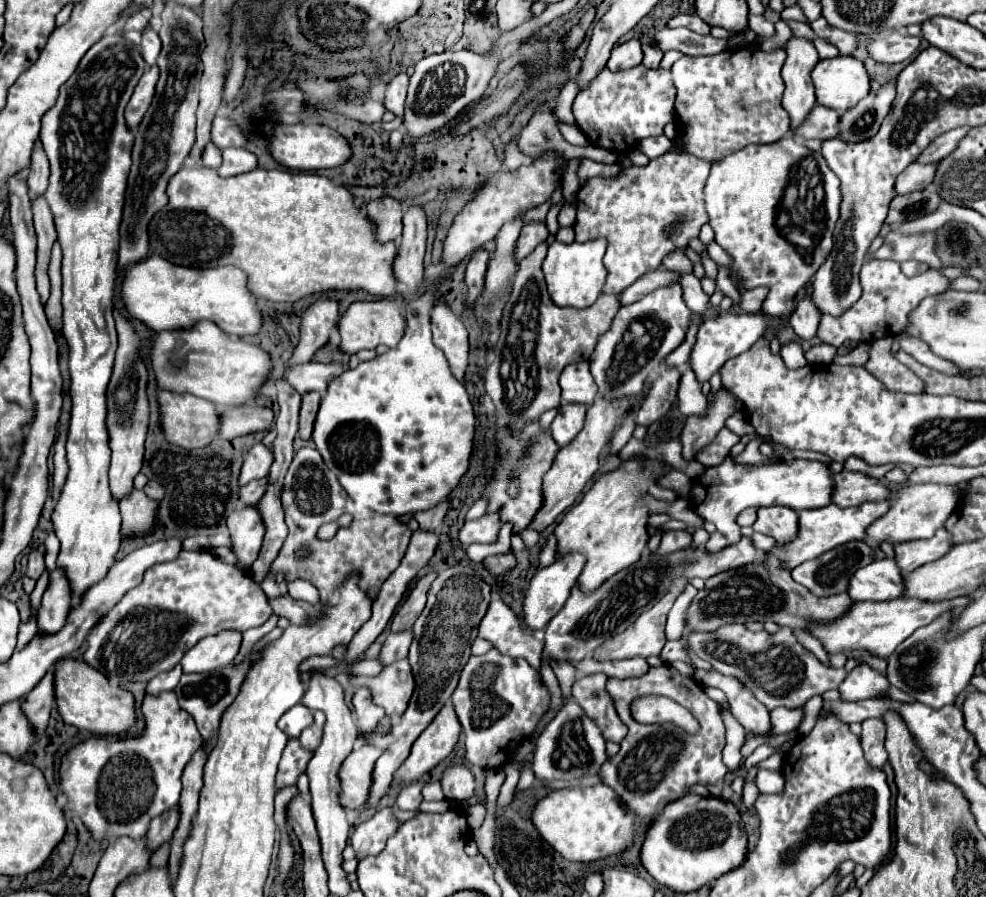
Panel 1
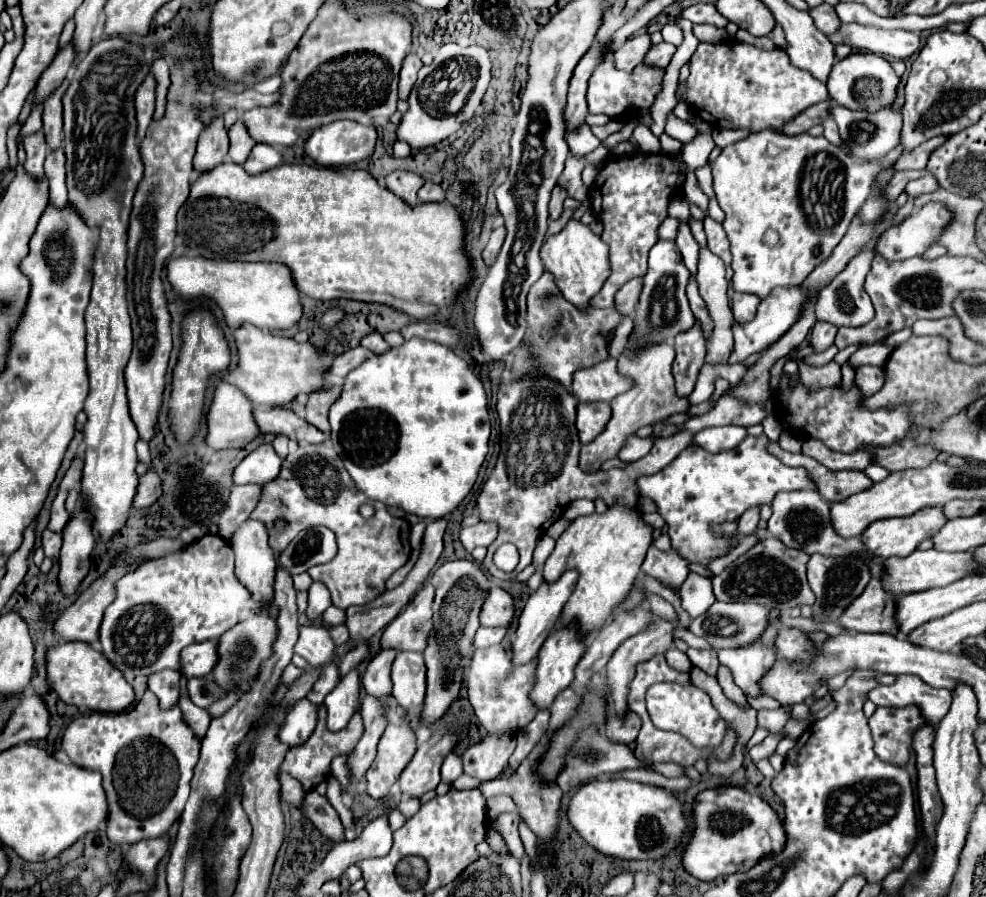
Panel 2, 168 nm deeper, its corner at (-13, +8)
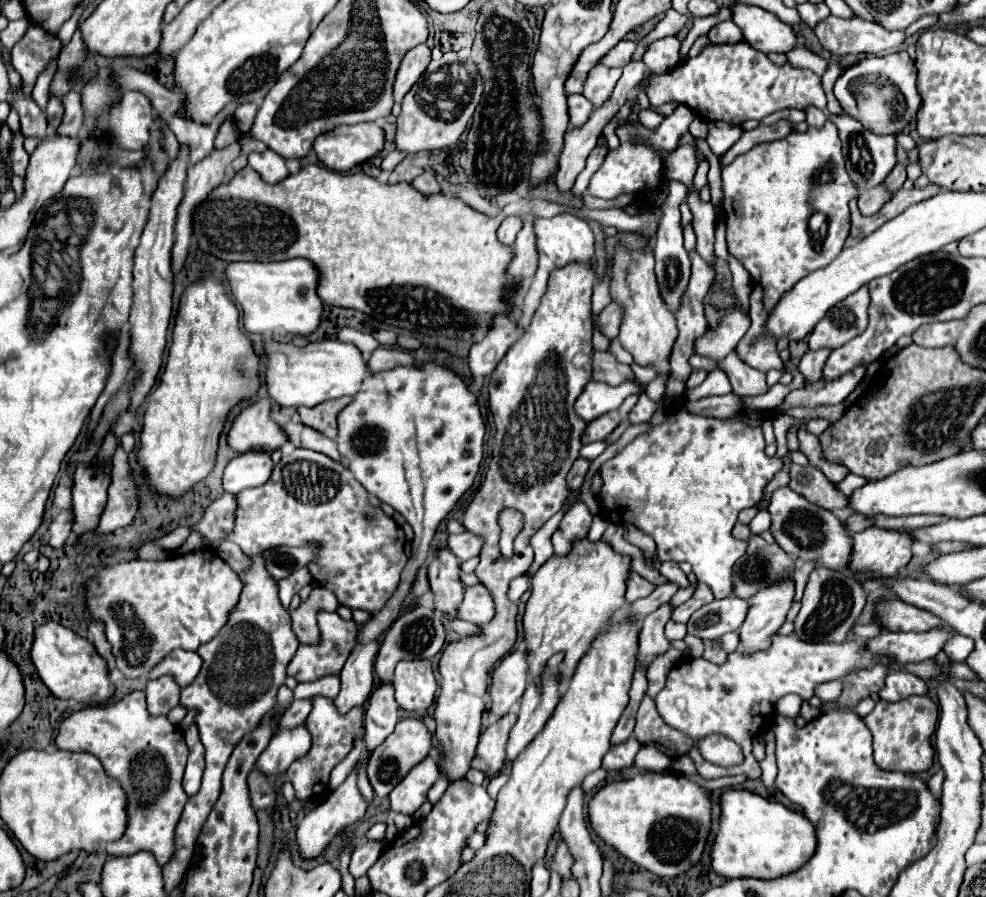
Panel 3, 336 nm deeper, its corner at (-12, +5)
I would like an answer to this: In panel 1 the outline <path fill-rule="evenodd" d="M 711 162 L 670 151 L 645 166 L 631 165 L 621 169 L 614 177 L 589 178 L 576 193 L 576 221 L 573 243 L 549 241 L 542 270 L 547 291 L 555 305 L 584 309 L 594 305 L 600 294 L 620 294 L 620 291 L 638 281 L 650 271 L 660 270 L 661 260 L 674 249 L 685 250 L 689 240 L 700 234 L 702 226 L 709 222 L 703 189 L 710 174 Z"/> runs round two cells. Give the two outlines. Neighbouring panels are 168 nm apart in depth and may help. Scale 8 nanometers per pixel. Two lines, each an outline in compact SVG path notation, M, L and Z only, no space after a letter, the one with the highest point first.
M670 151L655 159L650 159L645 166L631 165L621 169L614 177L596 176L589 178L584 187L576 193L576 221L573 229L575 241L583 243L602 238L607 240L604 254L604 266L607 277L602 294L620 294L620 291L638 281L639 277L650 271L660 270L661 260L674 249L685 250L689 240L700 234L702 226L709 222L703 189L710 174L711 162Z
M602 238L583 243L549 241L542 270L547 291L555 305L576 309L590 308L591 305L594 305L595 300L598 300L602 294L607 277L607 269L604 266L606 248L607 240Z

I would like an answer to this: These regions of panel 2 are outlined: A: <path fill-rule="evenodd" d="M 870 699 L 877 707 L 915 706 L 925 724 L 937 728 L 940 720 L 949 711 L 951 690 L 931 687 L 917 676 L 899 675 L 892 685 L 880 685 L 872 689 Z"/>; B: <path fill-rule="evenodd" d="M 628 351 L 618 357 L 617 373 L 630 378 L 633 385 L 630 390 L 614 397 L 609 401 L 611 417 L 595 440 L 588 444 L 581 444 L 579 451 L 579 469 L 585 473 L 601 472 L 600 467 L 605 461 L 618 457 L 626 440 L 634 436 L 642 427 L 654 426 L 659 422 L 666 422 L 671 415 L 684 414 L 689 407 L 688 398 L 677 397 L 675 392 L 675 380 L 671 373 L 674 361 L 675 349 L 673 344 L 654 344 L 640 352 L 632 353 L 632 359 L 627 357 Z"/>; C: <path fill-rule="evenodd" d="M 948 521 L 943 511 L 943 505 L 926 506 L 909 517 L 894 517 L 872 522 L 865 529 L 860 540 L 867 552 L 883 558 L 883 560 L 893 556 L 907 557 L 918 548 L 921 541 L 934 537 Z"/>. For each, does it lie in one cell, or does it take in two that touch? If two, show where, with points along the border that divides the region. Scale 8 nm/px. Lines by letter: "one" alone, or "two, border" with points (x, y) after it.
A: one
B: one
C: one

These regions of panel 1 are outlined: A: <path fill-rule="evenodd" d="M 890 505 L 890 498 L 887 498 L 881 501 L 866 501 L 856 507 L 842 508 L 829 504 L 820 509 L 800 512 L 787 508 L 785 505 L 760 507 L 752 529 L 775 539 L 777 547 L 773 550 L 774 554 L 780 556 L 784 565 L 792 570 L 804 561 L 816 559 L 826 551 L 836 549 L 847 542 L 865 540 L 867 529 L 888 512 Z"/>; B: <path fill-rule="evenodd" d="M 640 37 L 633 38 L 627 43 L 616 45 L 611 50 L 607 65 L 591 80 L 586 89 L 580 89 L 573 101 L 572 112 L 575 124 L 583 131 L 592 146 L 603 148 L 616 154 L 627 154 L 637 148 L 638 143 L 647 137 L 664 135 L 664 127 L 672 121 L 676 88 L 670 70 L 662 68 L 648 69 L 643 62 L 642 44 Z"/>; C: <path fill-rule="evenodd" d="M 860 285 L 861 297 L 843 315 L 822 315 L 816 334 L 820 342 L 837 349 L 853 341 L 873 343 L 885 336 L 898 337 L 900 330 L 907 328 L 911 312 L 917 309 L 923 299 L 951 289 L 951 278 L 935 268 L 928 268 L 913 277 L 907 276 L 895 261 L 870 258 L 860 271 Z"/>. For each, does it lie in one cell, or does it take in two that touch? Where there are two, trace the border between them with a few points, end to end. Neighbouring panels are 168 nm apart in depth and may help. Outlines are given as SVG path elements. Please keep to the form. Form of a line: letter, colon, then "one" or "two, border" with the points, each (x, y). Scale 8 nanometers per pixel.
A: two, border (799, 512), (796, 536), (786, 544), (777, 546)
B: two, border (641, 64), (616, 71), (606, 67)
C: one

